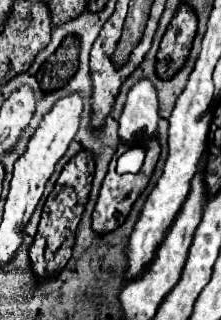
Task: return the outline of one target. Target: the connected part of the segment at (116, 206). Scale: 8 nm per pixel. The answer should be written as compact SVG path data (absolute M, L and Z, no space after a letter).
M151 136L149 140L145 140L145 144L147 144L147 158L145 158L143 168L137 174L119 174L119 178L115 178L115 160L129 148L127 142L119 142L117 152L115 152L111 164L109 164L109 172L107 172L107 176L103 180L103 186L101 186L101 192L99 192L99 200L97 200L95 212L93 212L93 228L97 232L103 234L103 232L109 232L109 230L121 226L125 222L127 214L131 212L131 206L135 204L135 200L145 190L145 186L147 186L147 182L149 182L149 178L151 178L151 174L155 170L155 164L159 160L159 138L157 136Z

